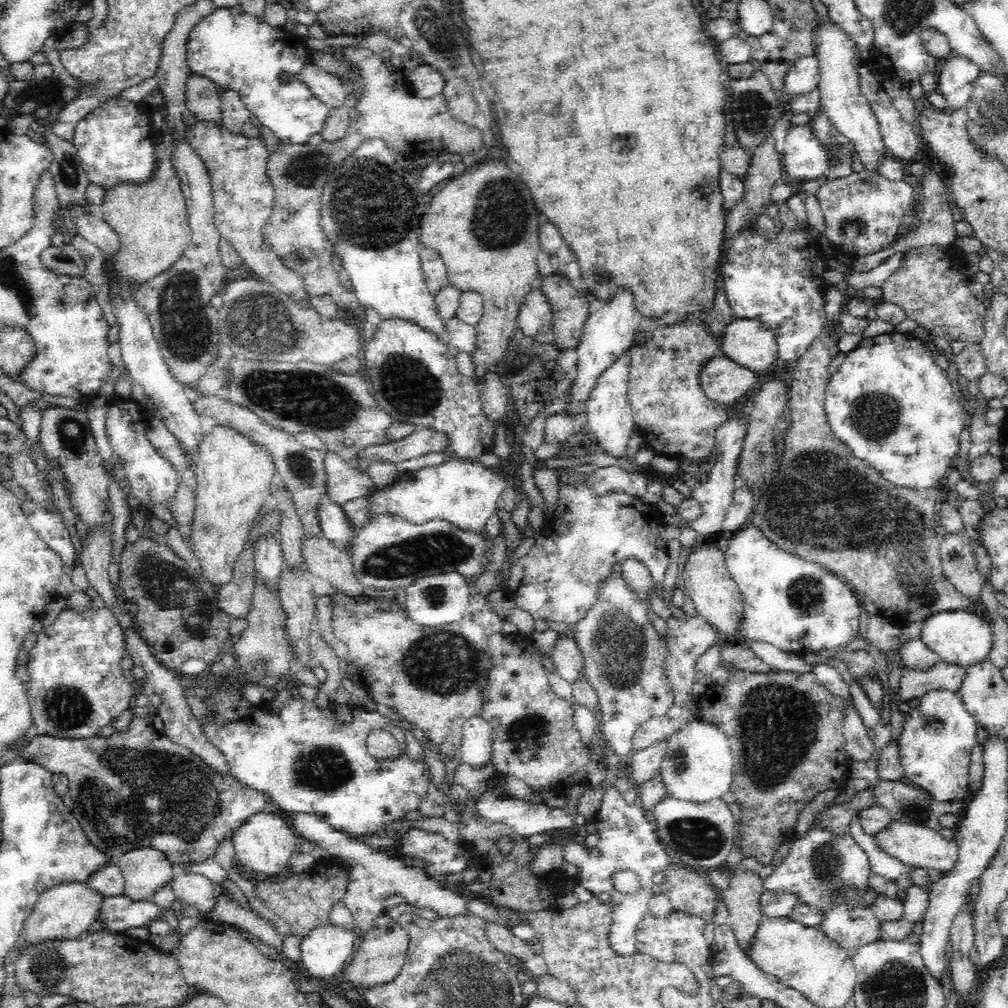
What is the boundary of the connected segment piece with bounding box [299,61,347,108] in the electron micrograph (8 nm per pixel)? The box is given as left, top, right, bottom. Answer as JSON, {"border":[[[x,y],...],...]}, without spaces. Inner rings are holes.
{"border":[[[310,61],[300,70],[300,81],[310,89],[326,107],[336,108],[346,100],[344,84],[333,74],[326,73]]]}

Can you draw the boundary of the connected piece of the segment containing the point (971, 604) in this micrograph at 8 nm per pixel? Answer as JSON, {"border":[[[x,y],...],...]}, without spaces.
{"border":[[[838,314],[835,323],[827,321],[822,332],[797,361],[796,368],[789,372],[791,386],[786,413],[789,428],[784,431],[781,465],[759,493],[759,496],[764,496],[758,498],[758,502],[755,500],[756,508],[753,508],[750,520],[758,528],[764,528],[764,535],[772,536],[776,544],[784,544],[781,548],[787,552],[796,553],[804,560],[812,560],[811,563],[826,568],[826,572],[834,574],[859,597],[868,598],[877,607],[880,616],[888,618],[896,627],[904,628],[914,622],[925,623],[929,617],[940,612],[967,611],[985,616],[986,609],[981,600],[977,602],[959,592],[943,574],[939,552],[943,538],[939,538],[934,531],[943,501],[942,487],[915,489],[888,482],[866,461],[854,456],[848,444],[836,437],[830,428],[824,408],[831,377],[828,366],[838,357],[838,340],[844,332]]]}

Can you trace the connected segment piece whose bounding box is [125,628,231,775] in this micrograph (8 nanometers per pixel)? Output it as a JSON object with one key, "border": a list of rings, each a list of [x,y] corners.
{"border":[[[125,628],[126,631],[126,652],[134,664],[141,666],[145,671],[145,686],[154,688],[160,694],[162,703],[157,707],[157,715],[162,719],[166,736],[176,744],[189,748],[193,753],[204,759],[212,769],[222,773],[230,773],[227,764],[215,746],[212,746],[205,738],[204,732],[199,727],[196,716],[190,710],[190,705],[186,702],[185,690],[179,683],[179,674],[170,671],[162,666],[153,656],[148,644],[140,637],[135,628]]]}

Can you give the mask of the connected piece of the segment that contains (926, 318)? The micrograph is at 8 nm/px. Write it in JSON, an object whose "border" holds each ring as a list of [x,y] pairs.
{"border":[[[932,243],[925,246],[904,248],[896,272],[882,285],[882,298],[892,302],[905,312],[905,318],[916,320],[919,326],[948,342],[961,340],[967,343],[980,342],[984,336],[986,305],[968,288],[971,277],[965,276],[966,253],[958,253],[953,243]]]}

